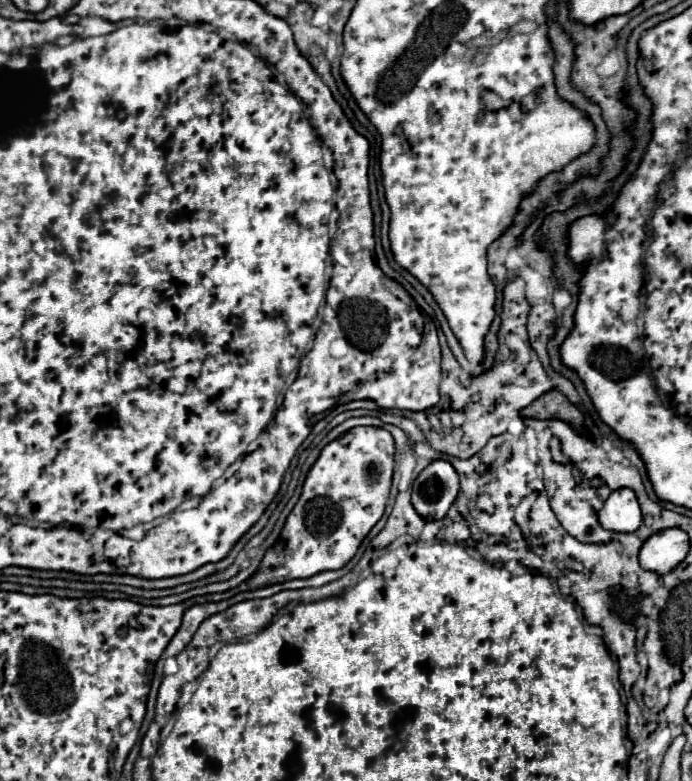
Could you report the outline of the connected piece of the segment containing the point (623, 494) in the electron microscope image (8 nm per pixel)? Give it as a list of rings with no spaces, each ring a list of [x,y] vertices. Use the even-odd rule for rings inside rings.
[[[629,488],[615,490],[599,510],[599,522],[605,530],[635,532],[641,526],[641,508],[635,492]]]

